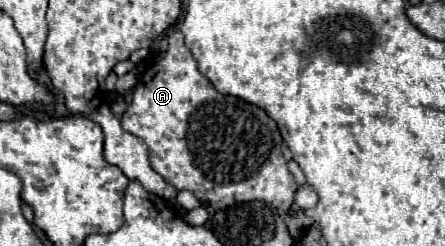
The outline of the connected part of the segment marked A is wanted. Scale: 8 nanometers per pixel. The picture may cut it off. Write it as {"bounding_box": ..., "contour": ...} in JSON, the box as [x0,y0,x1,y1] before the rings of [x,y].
{"bounding_box":[120,32,298,214],"contour":[[[180,32],[168,36],[166,56],[152,64],[134,88],[132,102],[120,118],[124,130],[142,138],[150,152],[150,166],[176,190],[190,190],[214,210],[222,210],[234,202],[262,200],[274,204],[280,214],[288,212],[294,204],[298,184],[290,174],[282,156],[282,136],[276,122],[258,106],[244,102],[236,96],[220,94],[210,80],[198,72],[192,52],[186,48]]]}

